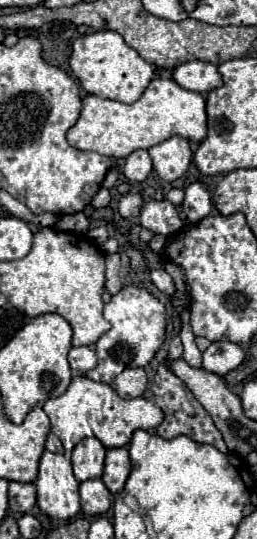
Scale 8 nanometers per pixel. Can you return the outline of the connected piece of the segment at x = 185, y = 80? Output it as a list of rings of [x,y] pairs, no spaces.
[[[193,60],[177,66],[173,70],[173,80],[191,92],[207,94],[209,90],[221,86],[221,74],[217,72],[217,66],[203,60]]]

